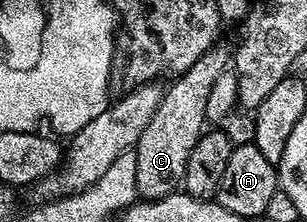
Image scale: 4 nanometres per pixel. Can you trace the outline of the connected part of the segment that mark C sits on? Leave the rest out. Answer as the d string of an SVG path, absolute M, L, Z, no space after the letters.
M219 42L203 56L196 58L196 62L192 62L186 72L169 81L170 89L167 87L163 91L160 106L156 106L156 114L152 114L148 126L144 126L144 134L140 134L132 149L134 184L142 200L159 200L182 188L184 170L188 170L188 158L192 158L192 150L208 124L208 93L212 86L216 86L216 78L220 78L220 74L224 74L231 64L231 46Z

